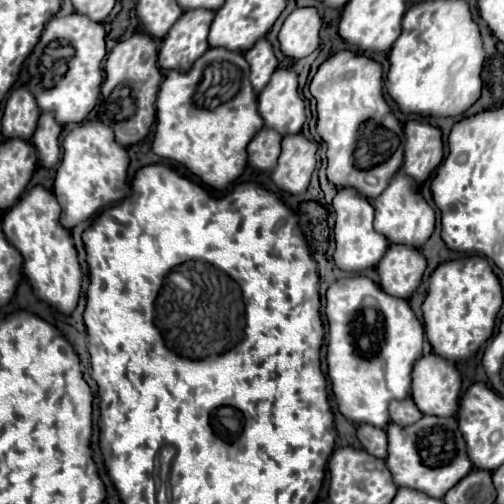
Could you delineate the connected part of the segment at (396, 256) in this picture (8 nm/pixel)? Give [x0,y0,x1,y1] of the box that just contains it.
[378,244,426,298]

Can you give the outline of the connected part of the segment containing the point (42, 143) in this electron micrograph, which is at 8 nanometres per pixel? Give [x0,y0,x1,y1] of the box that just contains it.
[32,112,62,168]

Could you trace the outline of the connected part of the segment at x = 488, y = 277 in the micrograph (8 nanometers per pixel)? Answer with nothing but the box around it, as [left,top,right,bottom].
[422,256,502,362]

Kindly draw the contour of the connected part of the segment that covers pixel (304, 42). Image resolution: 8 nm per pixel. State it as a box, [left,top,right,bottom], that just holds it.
[278,6,322,58]

